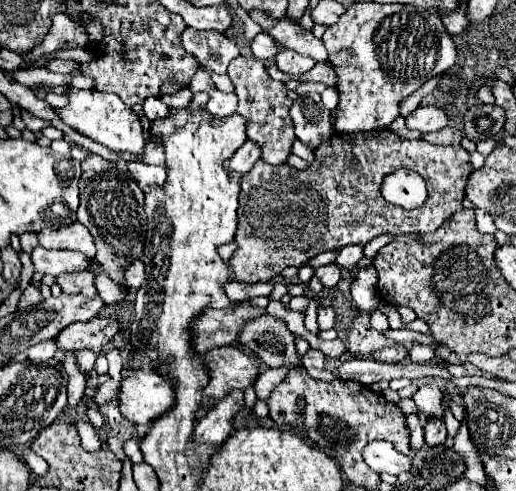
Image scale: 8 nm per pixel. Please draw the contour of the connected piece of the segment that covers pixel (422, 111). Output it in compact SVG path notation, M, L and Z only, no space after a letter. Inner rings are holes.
M419 106L417 110L413 110L407 118L407 128L411 130L419 130L419 132L437 132L441 128L447 126L447 116L441 108L435 106Z

